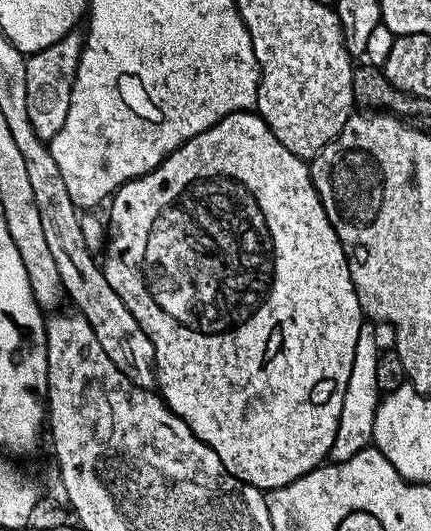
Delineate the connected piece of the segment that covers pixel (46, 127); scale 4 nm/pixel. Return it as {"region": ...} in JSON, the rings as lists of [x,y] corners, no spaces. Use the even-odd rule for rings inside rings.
{"region":[[[75,29],[60,37],[56,45],[48,45],[48,49],[38,51],[26,60],[28,117],[32,120],[32,129],[36,129],[41,139],[52,140],[56,133],[60,133],[60,129],[64,129],[64,117],[68,117],[68,105],[72,105],[72,89],[83,46],[83,32]]]}

